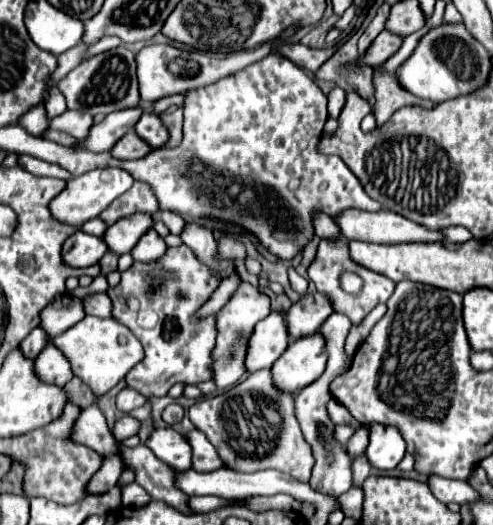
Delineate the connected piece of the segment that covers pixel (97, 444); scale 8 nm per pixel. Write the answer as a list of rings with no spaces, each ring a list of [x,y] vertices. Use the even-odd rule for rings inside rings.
[[[97,404],[85,408],[72,431],[72,440],[92,447],[102,457],[118,453],[119,442],[114,438],[107,421]],[[98,419],[98,421],[92,421]]]

